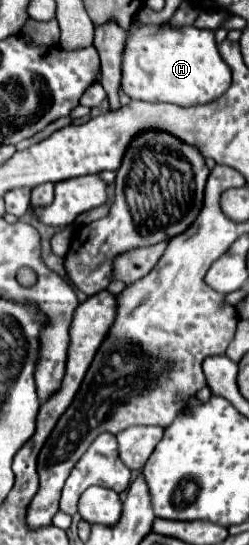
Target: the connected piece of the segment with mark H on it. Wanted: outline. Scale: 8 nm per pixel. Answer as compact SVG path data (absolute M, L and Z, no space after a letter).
M141 26L125 46L121 86L131 100L193 106L219 98L231 86L231 68L219 54L213 30Z

